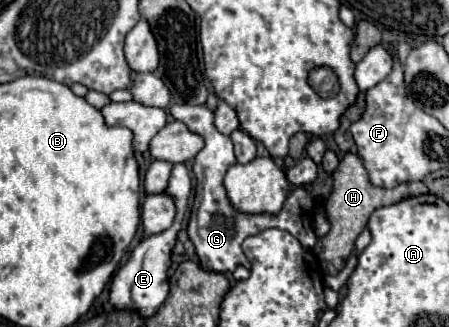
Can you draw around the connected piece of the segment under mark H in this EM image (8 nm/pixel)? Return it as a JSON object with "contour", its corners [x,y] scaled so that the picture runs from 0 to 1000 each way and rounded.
{"contour":[[[771,468],[771,480],[757,492],[757,505],[748,511],[748,523],[739,529],[739,590],[726,609],[726,664],[735,682],[735,706],[713,731],[713,798],[722,798],[739,829],[735,835],[753,835],[766,817],[766,798],[780,786],[784,761],[788,761],[788,737],[802,719],[802,706],[815,694],[820,664],[833,639],[855,633],[855,627],[878,627],[904,602],[931,602],[953,590],[953,572],[931,554],[931,560],[900,560],[886,566],[882,578],[846,578],[833,572],[820,554],[820,529],[802,492],[797,474],[788,468]]]}

